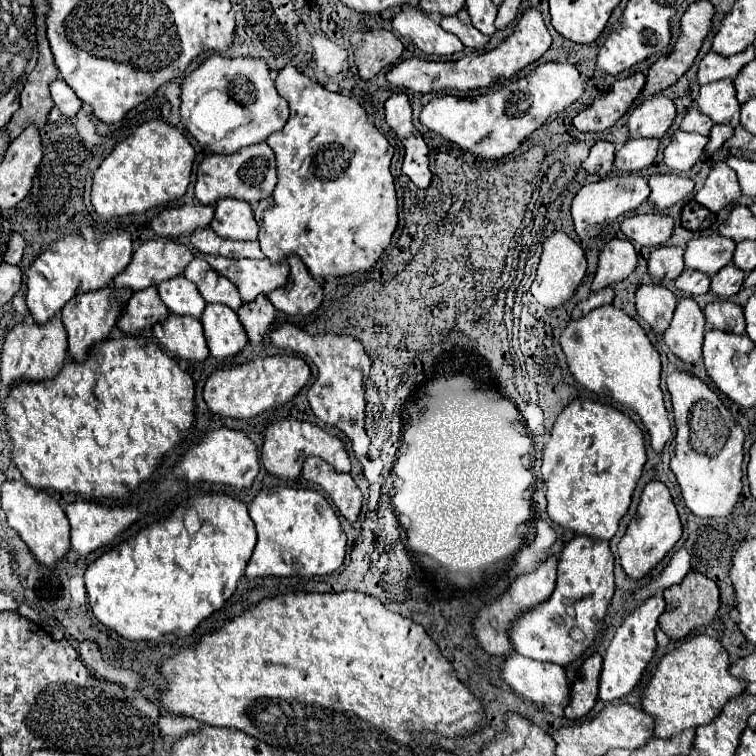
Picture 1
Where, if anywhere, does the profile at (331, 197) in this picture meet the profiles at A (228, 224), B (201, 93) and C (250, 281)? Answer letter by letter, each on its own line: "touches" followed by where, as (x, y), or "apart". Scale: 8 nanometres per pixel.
A: touches (256, 223)
B: touches (288, 107)
C: touches (272, 262)

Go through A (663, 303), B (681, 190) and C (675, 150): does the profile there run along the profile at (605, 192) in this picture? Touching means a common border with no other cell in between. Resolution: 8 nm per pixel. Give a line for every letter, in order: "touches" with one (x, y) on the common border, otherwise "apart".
A: apart
B: touches (649, 190)
C: apart

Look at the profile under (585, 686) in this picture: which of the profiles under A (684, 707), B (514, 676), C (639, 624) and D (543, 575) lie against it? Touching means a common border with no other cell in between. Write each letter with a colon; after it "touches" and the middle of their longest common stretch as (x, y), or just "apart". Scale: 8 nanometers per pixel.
A: apart
B: touches (571, 695)
C: touches (599, 675)
D: apart

